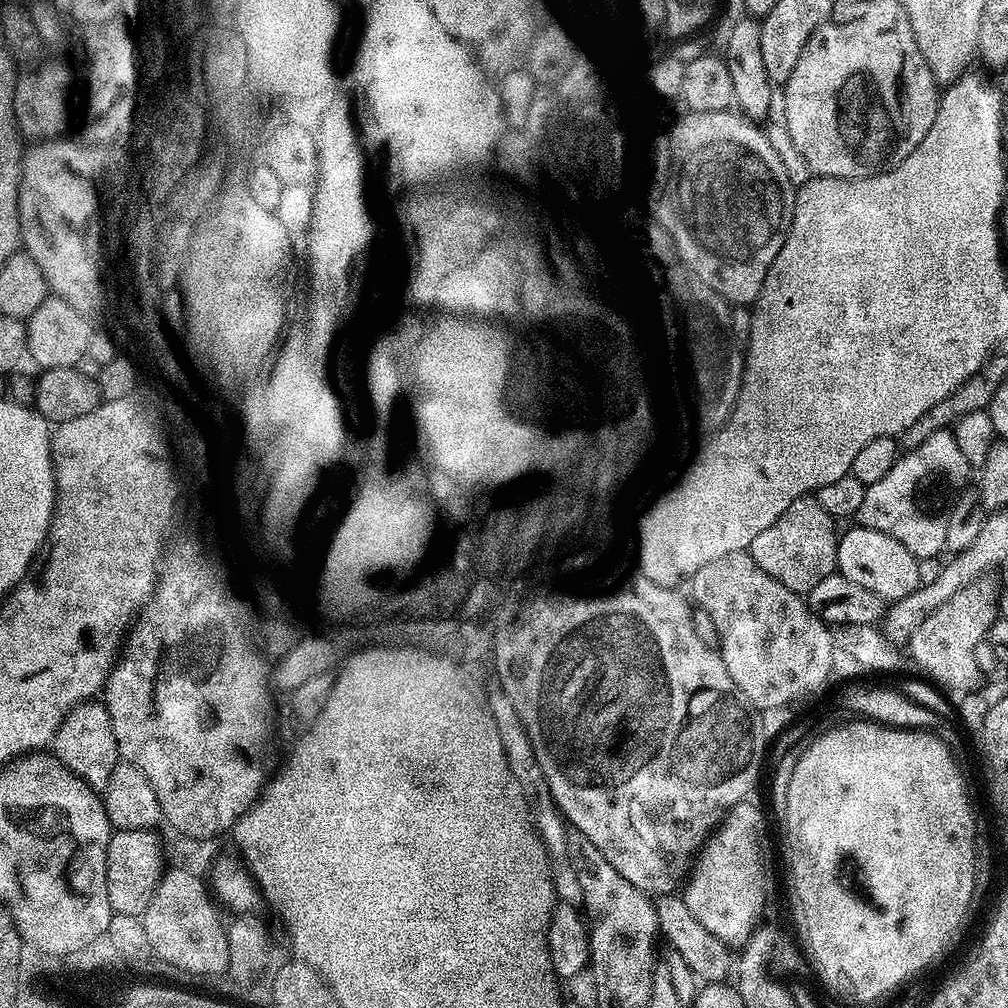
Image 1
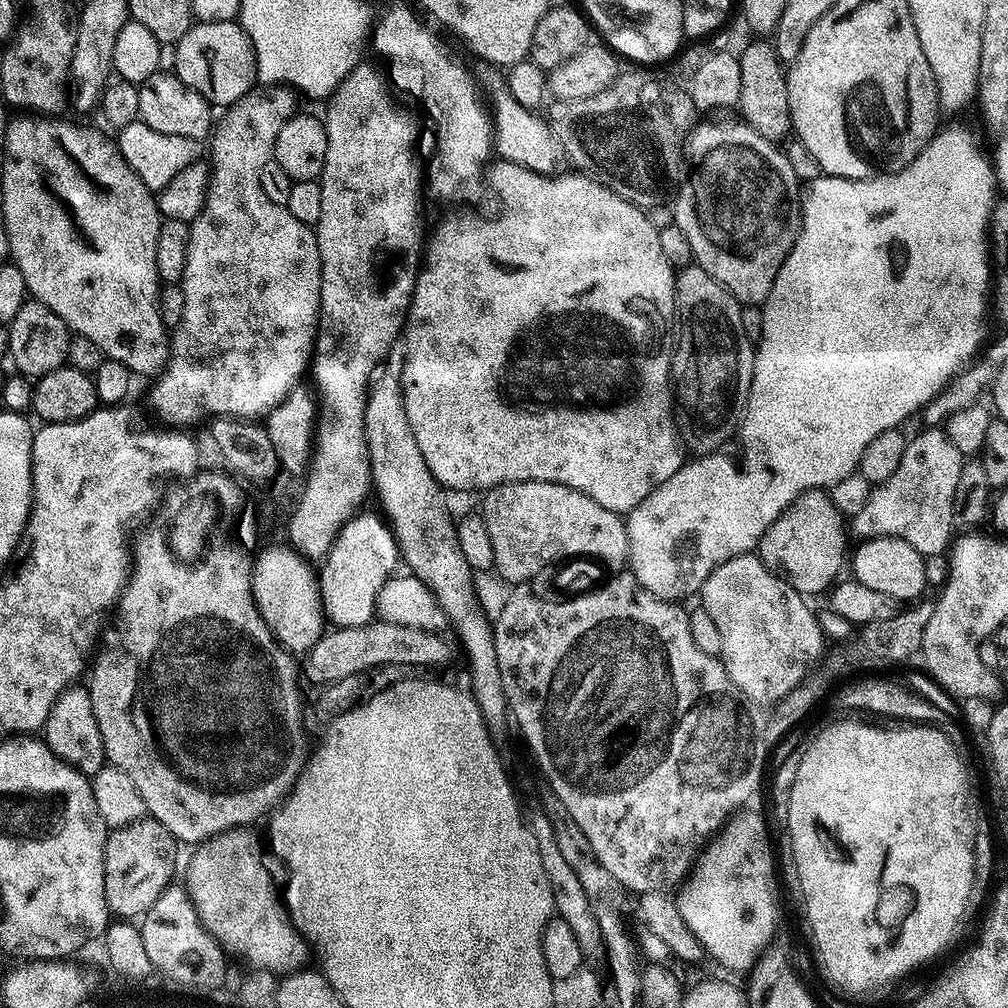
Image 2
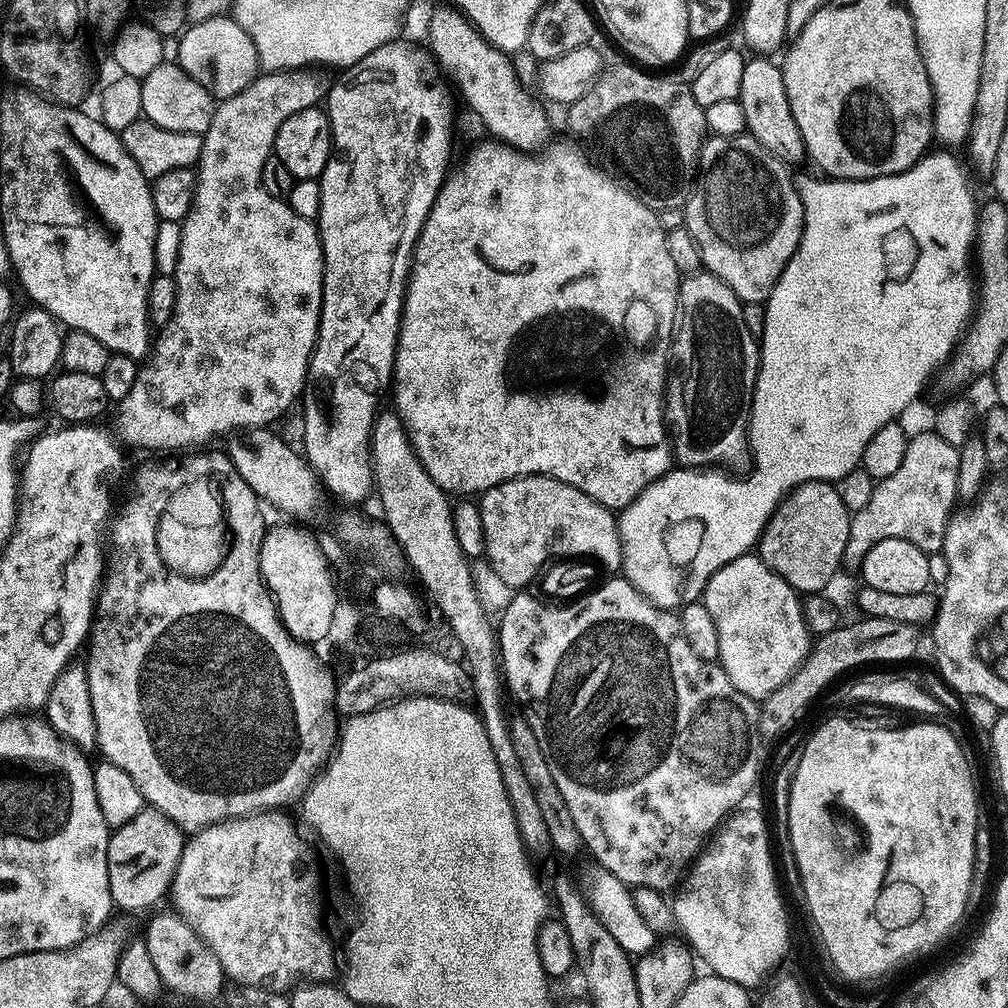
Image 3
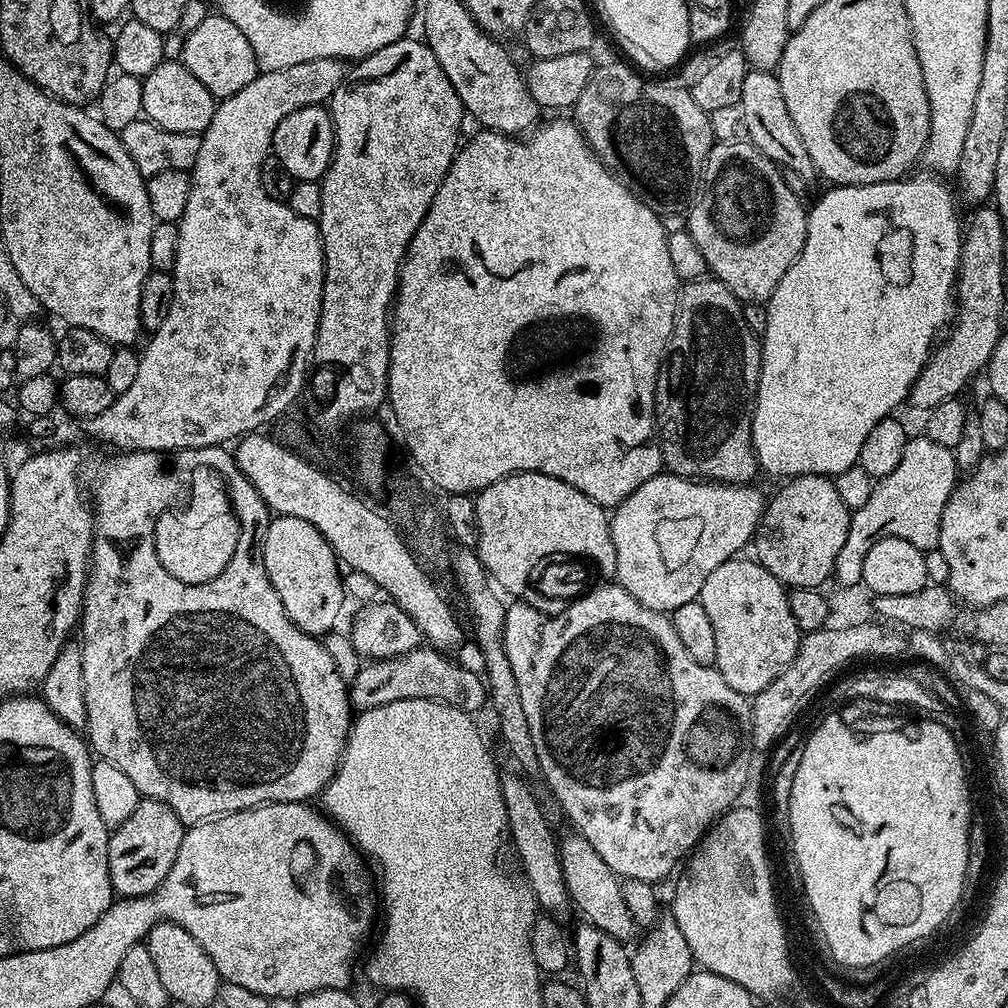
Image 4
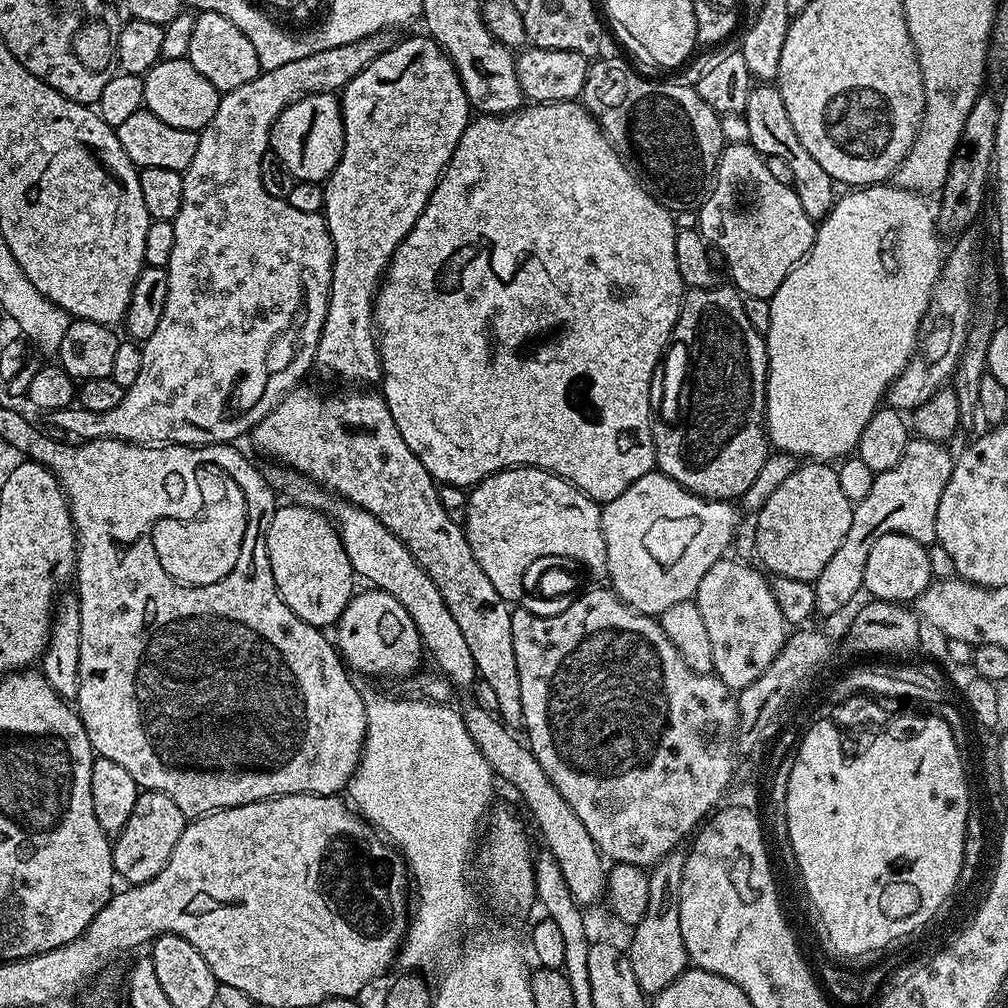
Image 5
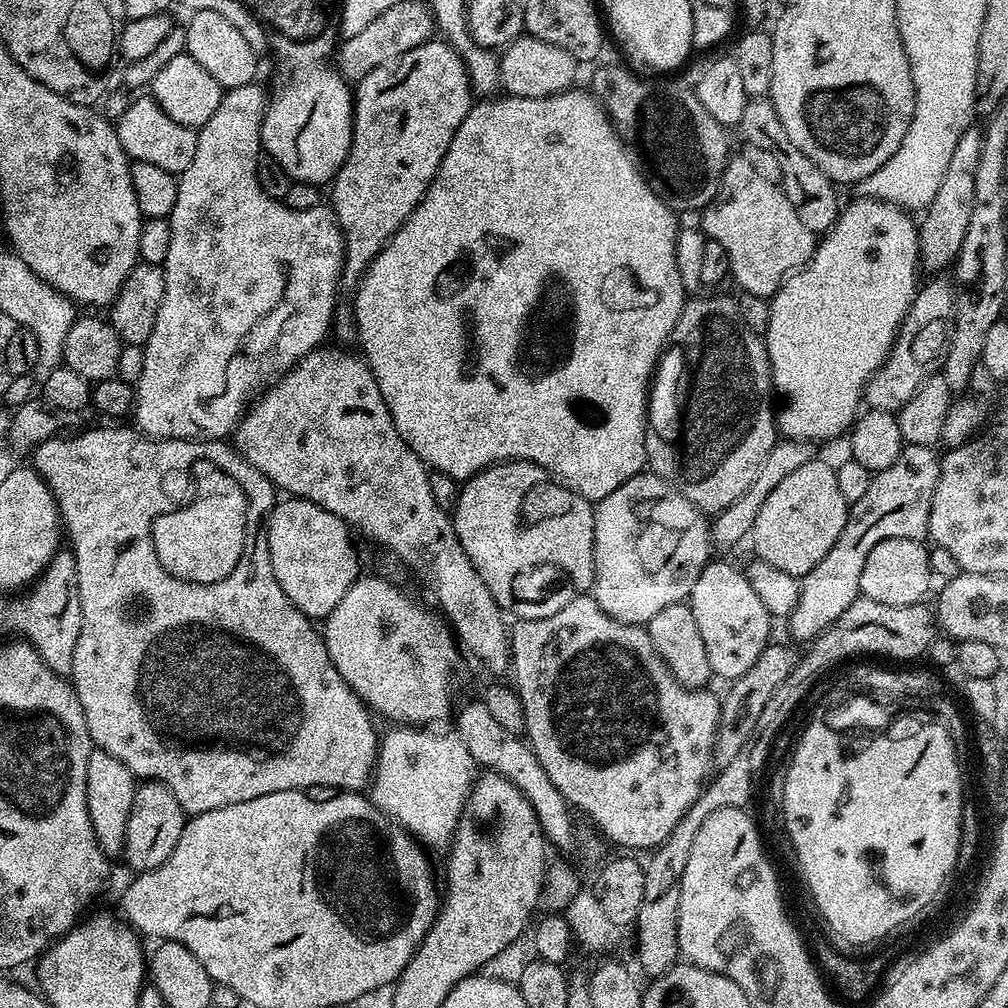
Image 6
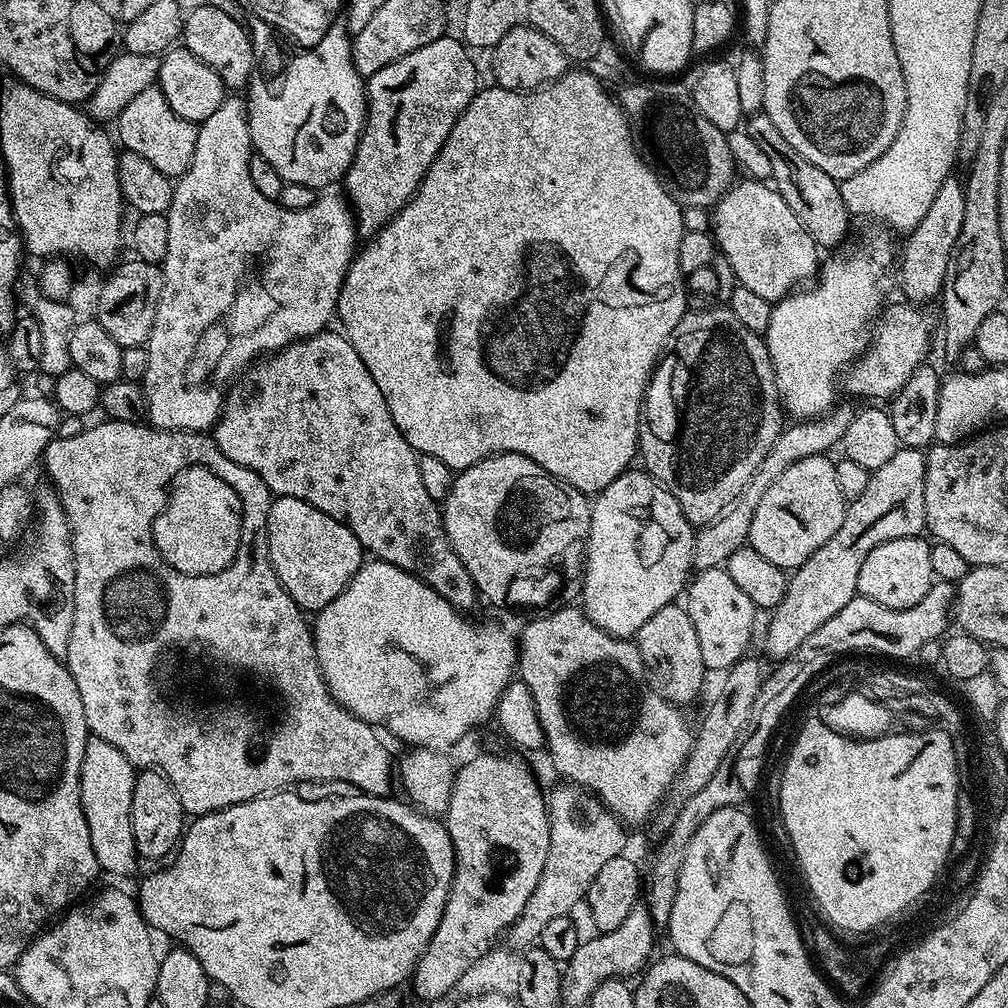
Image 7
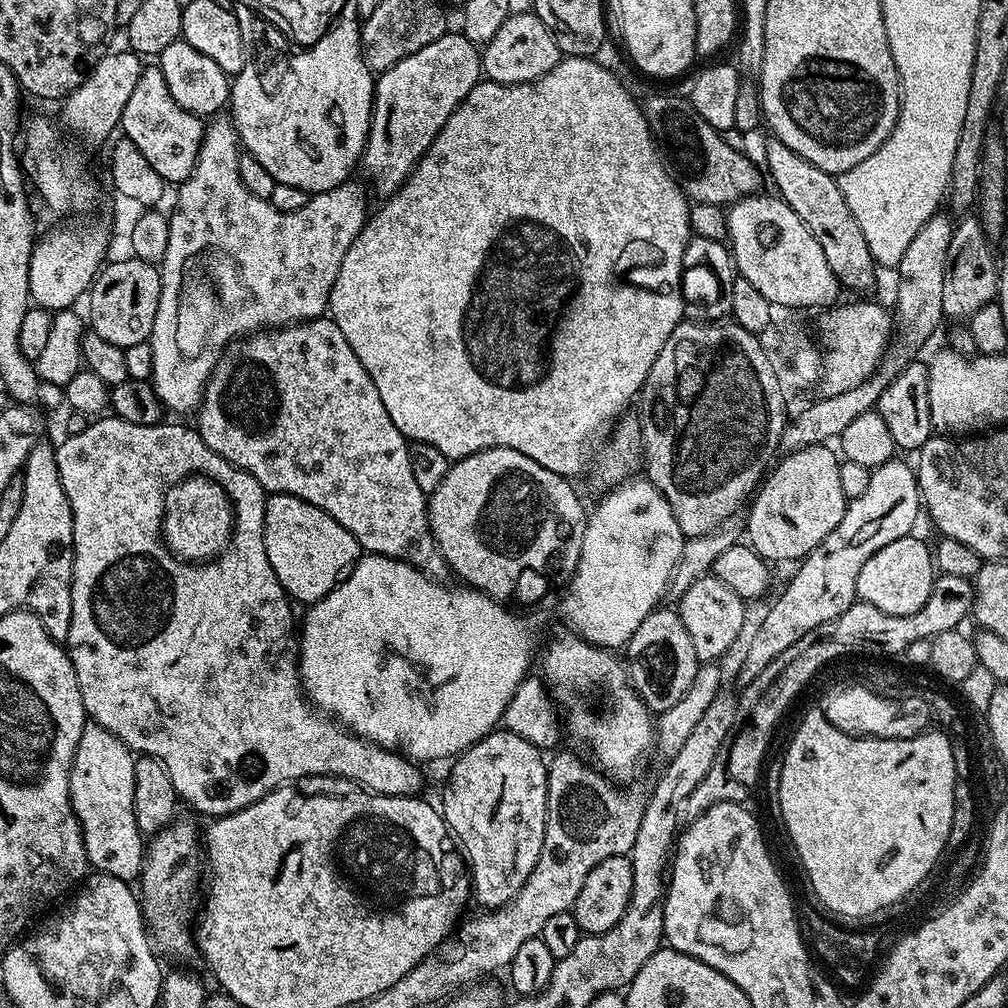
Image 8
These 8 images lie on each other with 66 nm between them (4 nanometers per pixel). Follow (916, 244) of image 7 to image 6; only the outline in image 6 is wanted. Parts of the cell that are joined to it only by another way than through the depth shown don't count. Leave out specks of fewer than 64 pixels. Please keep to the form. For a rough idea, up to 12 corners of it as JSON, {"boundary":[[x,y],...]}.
{"boundary":[[983,131],[958,138],[918,224],[920,268],[953,263],[969,227]]}

